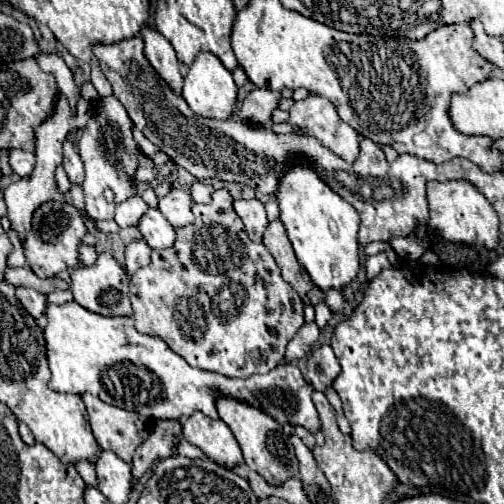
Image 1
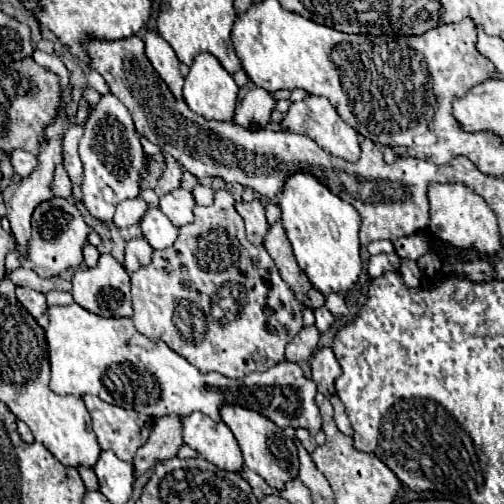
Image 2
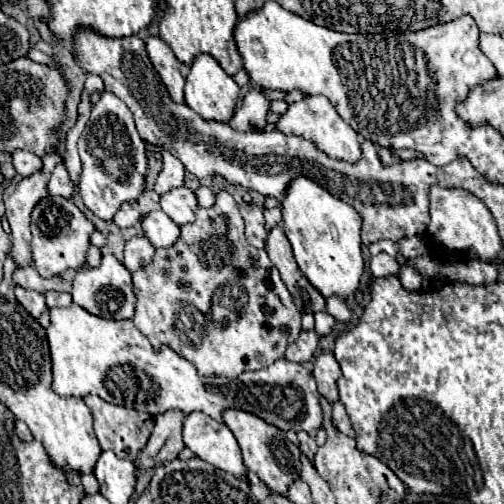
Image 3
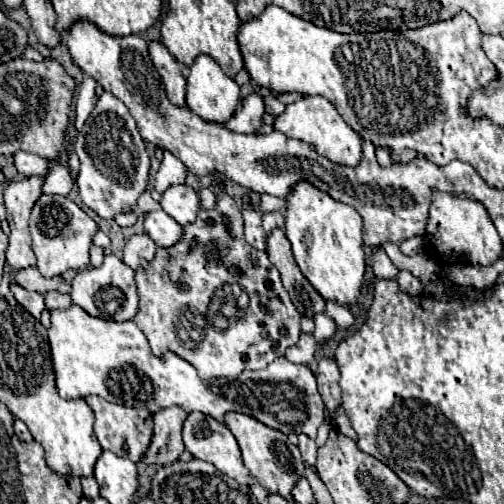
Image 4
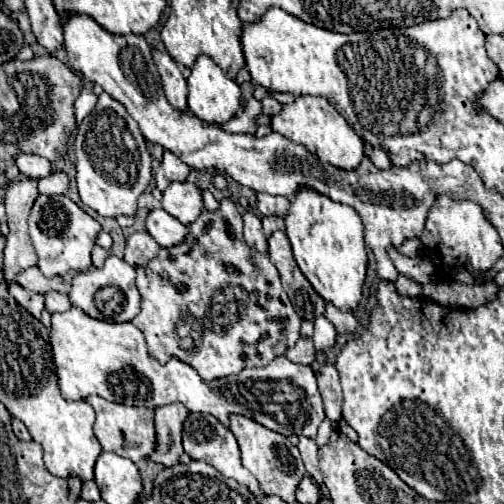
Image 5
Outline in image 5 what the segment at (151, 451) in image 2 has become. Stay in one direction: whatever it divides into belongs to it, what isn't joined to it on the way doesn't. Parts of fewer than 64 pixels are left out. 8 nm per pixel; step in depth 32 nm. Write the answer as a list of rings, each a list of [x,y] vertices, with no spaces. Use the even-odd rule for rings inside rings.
[[[166,404],[156,408],[156,434],[158,434],[158,446],[150,460],[174,466],[180,462],[182,450],[182,432],[184,420],[188,416],[188,410],[184,404]]]

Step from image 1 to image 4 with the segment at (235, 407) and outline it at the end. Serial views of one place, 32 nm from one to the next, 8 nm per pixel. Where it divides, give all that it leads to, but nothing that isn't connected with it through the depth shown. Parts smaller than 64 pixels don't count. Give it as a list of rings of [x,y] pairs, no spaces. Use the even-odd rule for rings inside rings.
[[[228,412],[226,426],[238,440],[244,466],[252,472],[252,476],[260,482],[260,486],[266,488],[270,494],[278,494],[278,496],[286,498],[288,502],[292,502],[292,488],[304,476],[304,462],[300,458],[298,446],[292,446],[286,434],[264,426],[262,422],[258,422],[252,416],[246,416],[246,414]]]

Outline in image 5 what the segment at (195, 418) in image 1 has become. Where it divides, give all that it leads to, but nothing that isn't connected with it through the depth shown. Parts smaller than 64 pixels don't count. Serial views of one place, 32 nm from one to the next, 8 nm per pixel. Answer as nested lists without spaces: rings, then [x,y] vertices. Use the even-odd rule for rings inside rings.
[[[190,414],[184,422],[184,432],[182,432],[182,440],[184,440],[184,452],[192,458],[192,460],[202,460],[206,464],[212,464],[222,476],[234,478],[238,484],[250,488],[252,496],[256,498],[256,502],[260,502],[260,488],[258,488],[258,480],[242,466],[240,462],[240,448],[236,444],[234,434],[214,416],[208,414]]]

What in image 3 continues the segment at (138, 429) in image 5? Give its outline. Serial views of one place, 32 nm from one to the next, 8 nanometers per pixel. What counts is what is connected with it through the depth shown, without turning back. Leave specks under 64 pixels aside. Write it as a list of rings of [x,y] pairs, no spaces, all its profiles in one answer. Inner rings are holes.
[[[86,396],[84,402],[94,414],[94,432],[96,432],[96,438],[98,438],[102,450],[112,450],[118,458],[126,458],[126,460],[134,462],[138,452],[144,448],[144,444],[148,442],[148,438],[152,434],[152,428],[154,428],[152,416],[148,416],[148,412],[138,412],[132,408],[110,404],[98,396]]]

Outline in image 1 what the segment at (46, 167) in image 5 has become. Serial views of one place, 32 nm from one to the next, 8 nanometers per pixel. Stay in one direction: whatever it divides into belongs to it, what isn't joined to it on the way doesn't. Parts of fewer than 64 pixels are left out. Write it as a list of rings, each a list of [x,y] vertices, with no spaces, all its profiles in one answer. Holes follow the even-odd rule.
[[[12,150],[10,152],[10,166],[18,176],[28,176],[32,172],[34,164],[36,164],[34,154],[24,152],[24,150]]]

